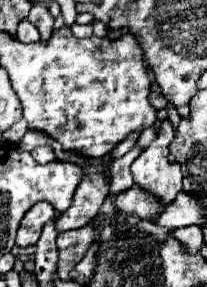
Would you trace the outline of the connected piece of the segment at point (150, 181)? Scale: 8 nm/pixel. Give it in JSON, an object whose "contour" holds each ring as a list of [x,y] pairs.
{"contour":[[[160,120],[156,126],[156,142],[144,148],[144,152],[132,162],[132,176],[138,186],[156,192],[162,202],[170,202],[182,188],[180,164],[168,162],[170,140],[166,138],[174,138],[174,128],[170,120]]]}

